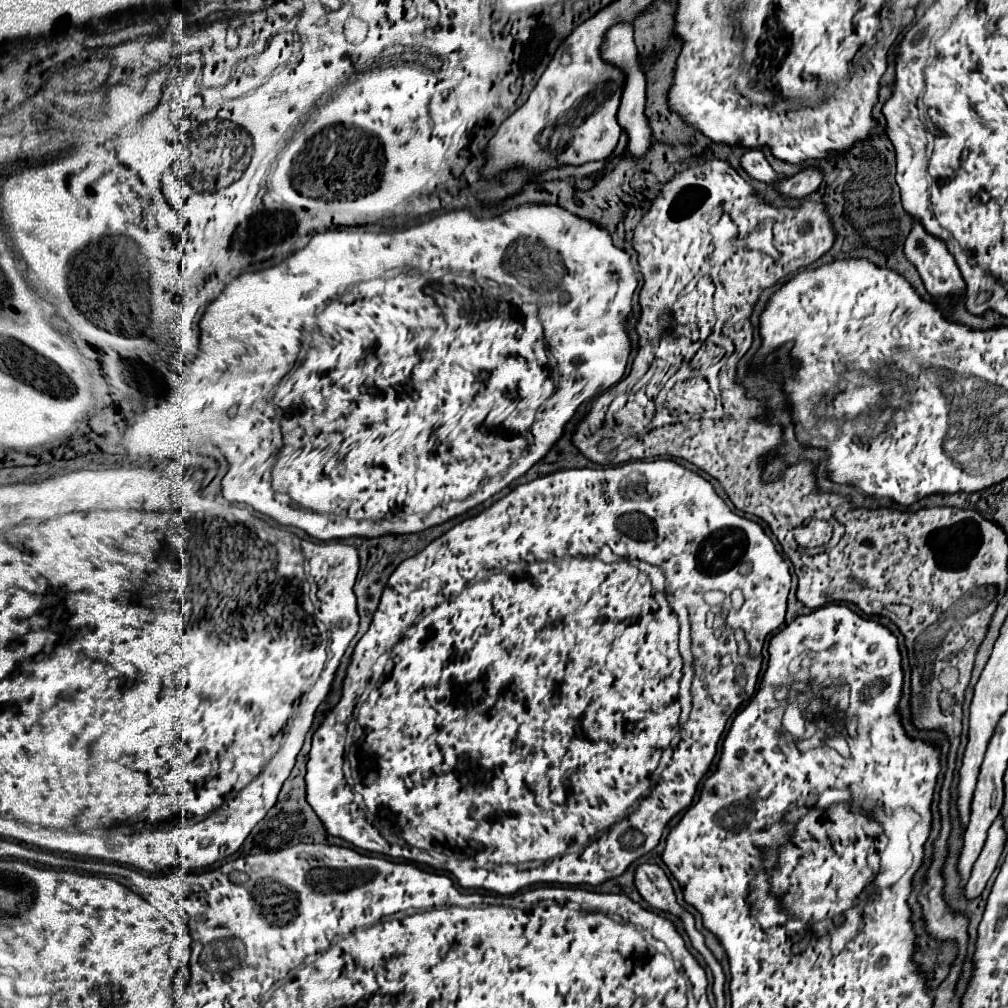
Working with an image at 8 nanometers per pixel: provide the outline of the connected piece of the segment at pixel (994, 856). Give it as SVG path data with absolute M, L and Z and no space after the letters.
M998 816L996 822L988 830L988 840L986 840L978 860L974 862L972 876L970 876L970 880L968 880L966 888L964 888L966 900L978 898L982 894L982 890L986 888L986 882L992 876L992 872L994 872L994 868L998 864L998 858L1002 854L1004 842L1006 842L1006 832L1004 832L1004 828L1000 828L1000 816Z

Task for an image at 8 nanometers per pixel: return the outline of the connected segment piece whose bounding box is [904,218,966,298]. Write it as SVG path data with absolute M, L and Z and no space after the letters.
M916 218L912 220L912 230L906 236L906 240L904 240L904 254L916 266L916 270L920 272L920 276L922 276L922 280L926 284L926 290L934 298L946 298L946 296L960 294L960 292L966 290L964 280L962 280L962 274L958 270L958 264L956 264L954 256L948 252L946 244L940 238L928 234L924 230L924 226L920 224L920 220L916 220Z

